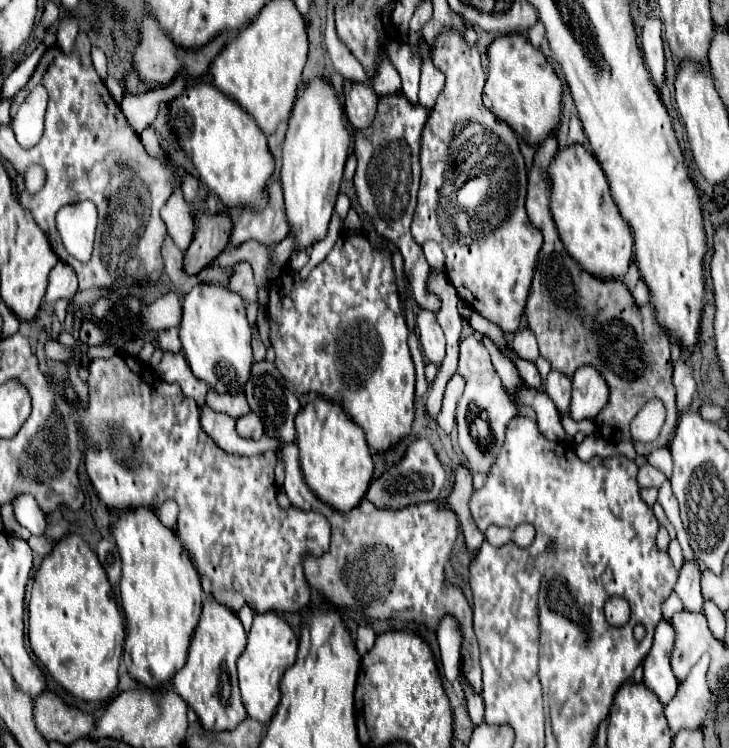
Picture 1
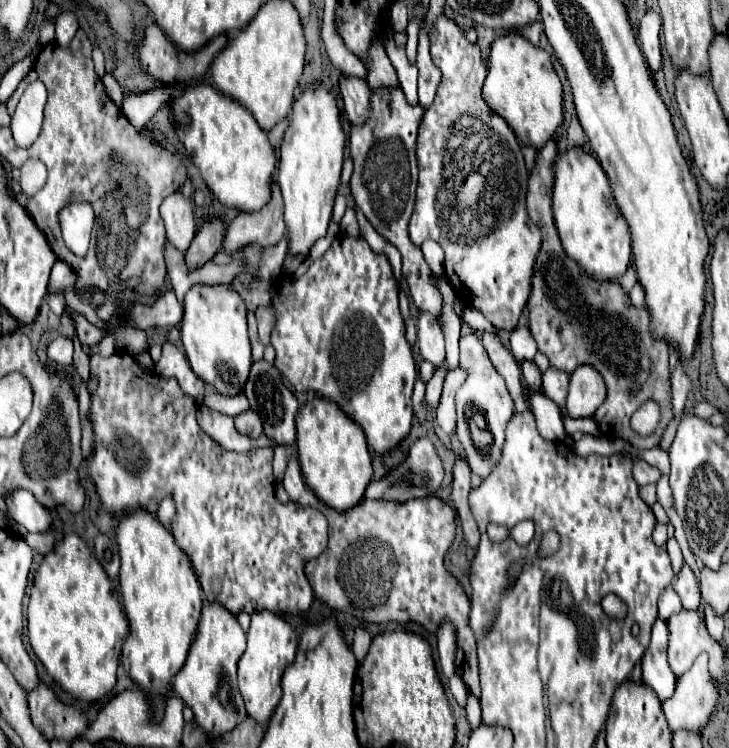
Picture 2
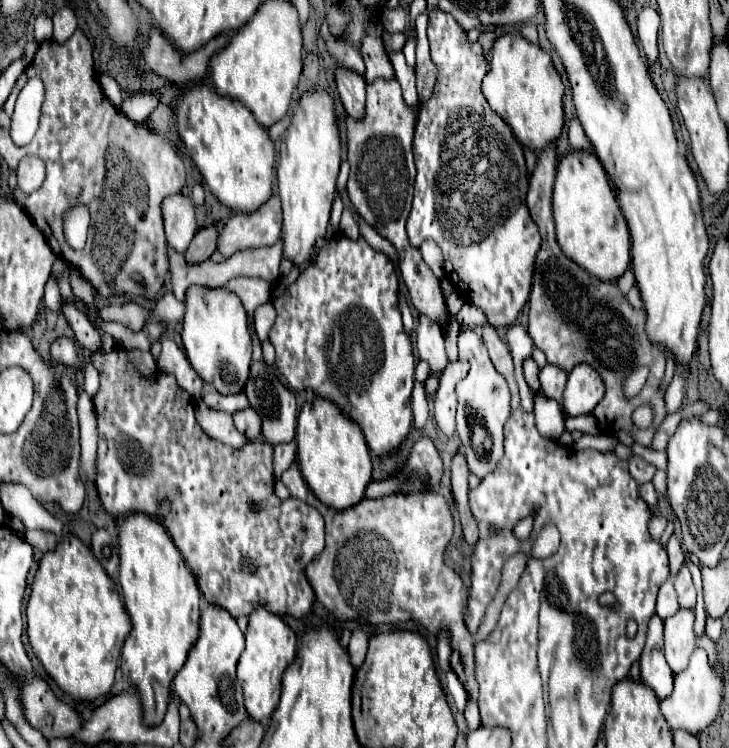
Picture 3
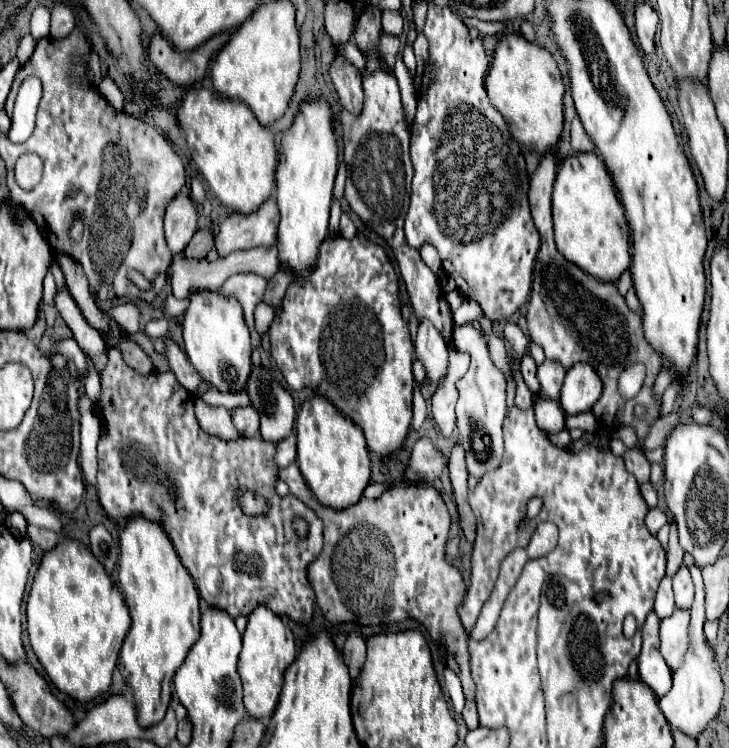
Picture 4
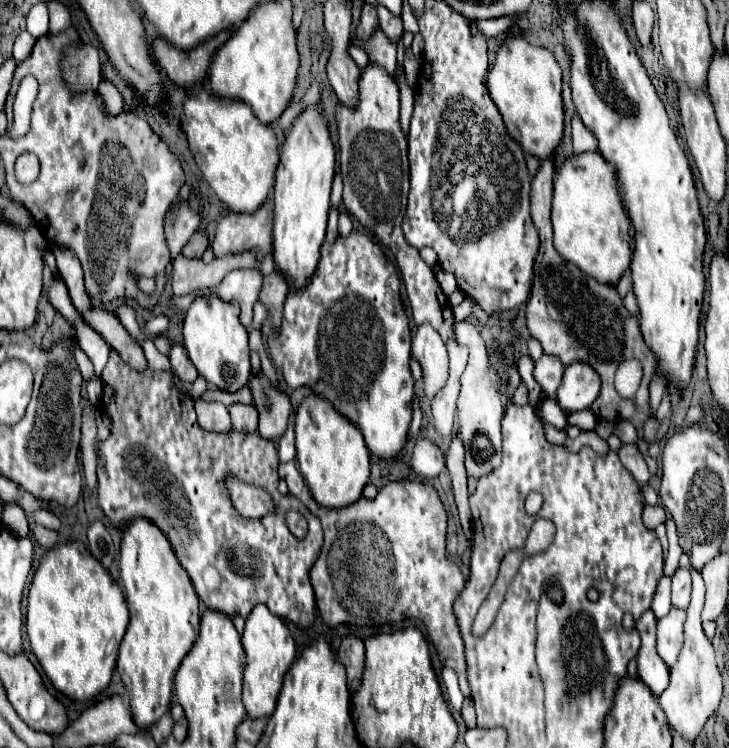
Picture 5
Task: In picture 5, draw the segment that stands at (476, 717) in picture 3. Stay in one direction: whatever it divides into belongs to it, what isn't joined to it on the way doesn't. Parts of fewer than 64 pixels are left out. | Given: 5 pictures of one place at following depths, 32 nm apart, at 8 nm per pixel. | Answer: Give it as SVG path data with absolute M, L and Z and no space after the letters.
M466 700L464 706L462 706L462 718L466 722L468 728L474 728L476 726L476 710L474 710L474 704L472 700Z

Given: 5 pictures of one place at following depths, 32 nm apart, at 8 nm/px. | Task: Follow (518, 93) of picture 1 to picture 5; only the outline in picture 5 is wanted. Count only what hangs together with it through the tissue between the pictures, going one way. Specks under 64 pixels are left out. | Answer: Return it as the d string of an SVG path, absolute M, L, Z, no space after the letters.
M508 36L496 52L496 60L486 78L492 102L500 110L510 136L538 158L548 158L562 140L562 70L552 52L532 46L522 36Z

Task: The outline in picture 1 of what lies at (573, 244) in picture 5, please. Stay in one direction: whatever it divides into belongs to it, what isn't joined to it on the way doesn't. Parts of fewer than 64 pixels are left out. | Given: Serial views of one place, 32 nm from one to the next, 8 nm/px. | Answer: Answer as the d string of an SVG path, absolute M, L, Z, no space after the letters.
M582 144L566 146L556 154L556 160L552 160L548 180L552 184L552 218L568 254L592 276L604 280L622 278L628 272L634 254L634 236L610 196L606 174L596 156L592 156Z

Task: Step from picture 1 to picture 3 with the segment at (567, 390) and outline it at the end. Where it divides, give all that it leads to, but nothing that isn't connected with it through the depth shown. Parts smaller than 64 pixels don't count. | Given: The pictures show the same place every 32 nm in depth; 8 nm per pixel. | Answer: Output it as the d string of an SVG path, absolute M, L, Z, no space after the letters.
M548 364L546 368L540 370L540 384L542 384L544 396L556 400L558 404L562 404L566 380L568 380L568 374L562 368L554 366L554 364Z

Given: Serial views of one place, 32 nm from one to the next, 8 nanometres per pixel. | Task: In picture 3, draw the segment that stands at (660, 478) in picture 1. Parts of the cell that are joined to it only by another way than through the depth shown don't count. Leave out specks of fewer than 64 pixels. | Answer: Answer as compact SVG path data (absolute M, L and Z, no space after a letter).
M632 456L630 458L630 474L634 476L634 480L638 484L646 484L646 482L654 480L656 468L652 464L648 464L646 460L642 460L640 456Z

